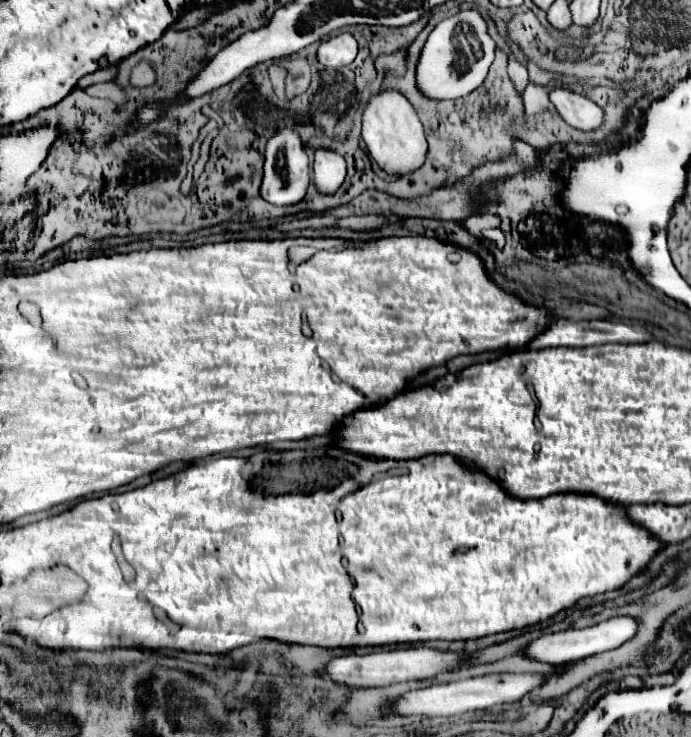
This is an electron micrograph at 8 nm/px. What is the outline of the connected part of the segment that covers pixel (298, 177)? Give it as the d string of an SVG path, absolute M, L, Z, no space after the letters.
M279 129L269 137L265 145L265 165L263 165L263 185L261 195L273 205L293 205L305 197L309 185L309 157L305 153L303 141L293 129Z

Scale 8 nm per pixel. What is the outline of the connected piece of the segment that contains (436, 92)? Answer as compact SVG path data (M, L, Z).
M477 9L459 11L443 19L429 35L417 65L417 85L433 99L461 99L477 89L495 57L495 41L487 33L487 21Z

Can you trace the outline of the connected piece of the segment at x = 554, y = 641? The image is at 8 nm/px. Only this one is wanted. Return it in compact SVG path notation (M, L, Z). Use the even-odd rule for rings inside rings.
M611 617L607 621L601 621L601 623L585 627L585 629L565 629L565 631L541 635L539 639L535 639L523 647L523 655L531 661L565 665L565 663L573 663L573 661L579 661L579 659L585 659L585 657L591 657L597 653L617 649L619 645L629 641L635 633L637 633L637 623L631 617Z

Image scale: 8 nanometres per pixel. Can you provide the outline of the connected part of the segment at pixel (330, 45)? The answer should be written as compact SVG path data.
M341 33L319 45L317 59L325 67L345 67L357 57L357 41L351 33Z

